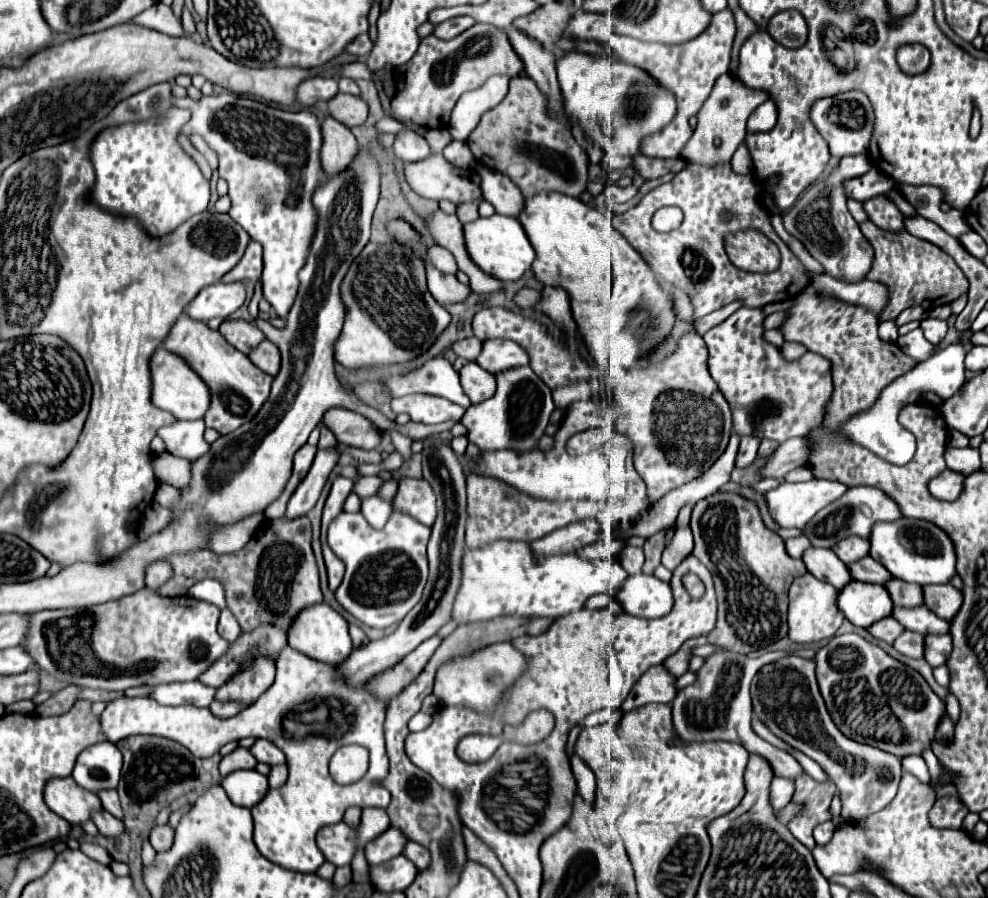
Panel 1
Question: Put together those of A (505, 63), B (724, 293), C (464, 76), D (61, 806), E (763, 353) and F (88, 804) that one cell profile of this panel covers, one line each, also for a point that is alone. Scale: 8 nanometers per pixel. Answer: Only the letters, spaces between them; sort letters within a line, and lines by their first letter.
A C
B
D F
E

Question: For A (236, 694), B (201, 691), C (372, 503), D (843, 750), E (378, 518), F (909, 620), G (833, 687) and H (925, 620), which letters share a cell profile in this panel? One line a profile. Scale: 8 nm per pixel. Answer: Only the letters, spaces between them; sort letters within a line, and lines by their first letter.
A
B
C E
D
F H
G

